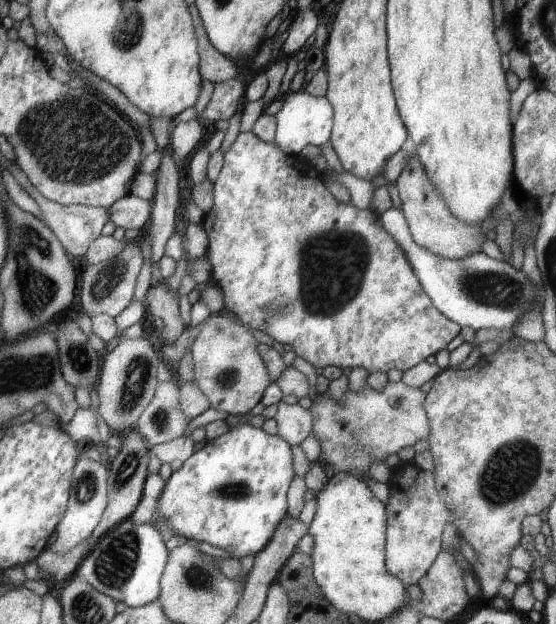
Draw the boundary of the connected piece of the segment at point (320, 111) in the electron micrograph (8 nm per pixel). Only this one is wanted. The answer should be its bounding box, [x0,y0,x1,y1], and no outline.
[275,89,335,155]

